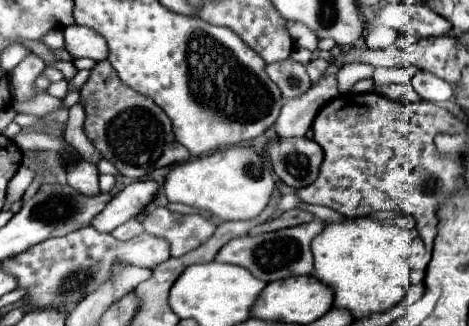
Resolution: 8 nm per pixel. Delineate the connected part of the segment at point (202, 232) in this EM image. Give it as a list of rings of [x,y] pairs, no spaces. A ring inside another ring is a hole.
[[[152,208],[142,220],[144,232],[164,238],[170,244],[170,256],[182,256],[204,244],[216,226],[202,216],[182,216],[168,208]]]

